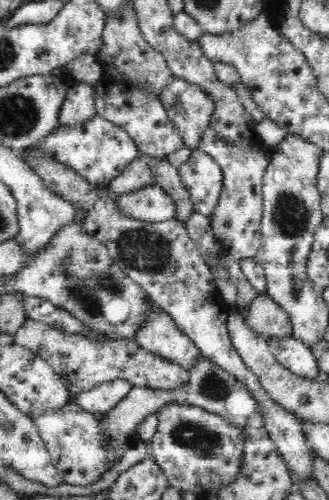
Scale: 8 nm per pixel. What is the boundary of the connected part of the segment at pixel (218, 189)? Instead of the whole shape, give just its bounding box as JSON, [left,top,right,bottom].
[178,149,223,218]

